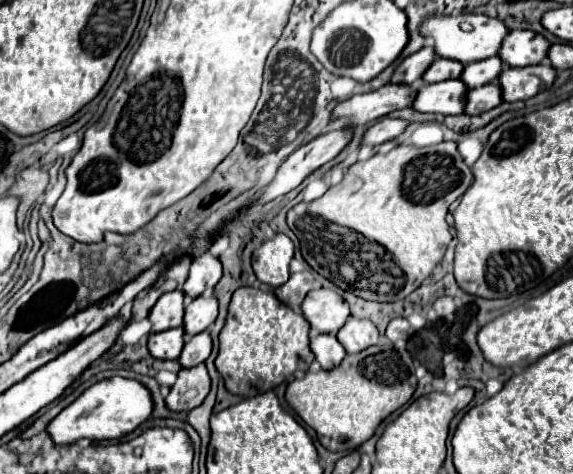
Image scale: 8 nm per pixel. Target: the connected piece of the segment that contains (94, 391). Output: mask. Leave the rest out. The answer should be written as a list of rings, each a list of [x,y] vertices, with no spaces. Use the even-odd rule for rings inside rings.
[[[112,377],[86,389],[74,403],[70,403],[50,421],[46,431],[54,445],[74,445],[80,439],[90,441],[118,439],[132,433],[140,423],[144,423],[150,417],[150,413],[152,413],[152,397],[142,383],[134,379]]]

